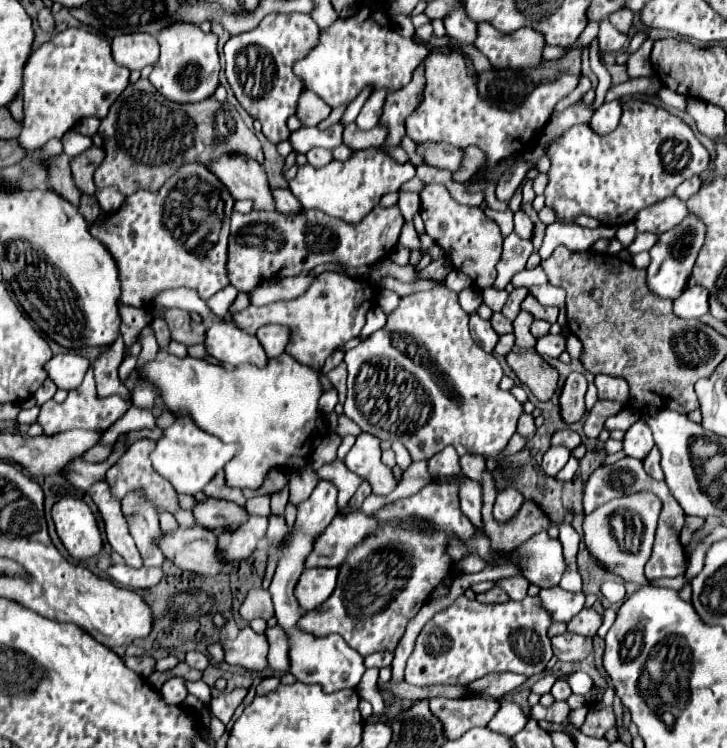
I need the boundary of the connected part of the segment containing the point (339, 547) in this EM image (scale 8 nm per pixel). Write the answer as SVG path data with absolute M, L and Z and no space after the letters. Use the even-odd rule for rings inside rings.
M362 511L338 513L336 519L332 519L332 523L318 535L318 539L314 539L304 567L340 567L352 547L368 539L376 527L380 527L380 521L364 515Z

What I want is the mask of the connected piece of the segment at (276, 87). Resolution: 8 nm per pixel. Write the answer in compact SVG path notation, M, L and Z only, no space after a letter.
M270 13L256 29L234 35L224 45L226 79L234 91L234 97L252 119L258 119L262 123L262 133L272 143L284 141L290 135L286 119L294 115L298 95L304 89L302 81L292 73L292 65L316 45L318 35L320 27L310 15Z

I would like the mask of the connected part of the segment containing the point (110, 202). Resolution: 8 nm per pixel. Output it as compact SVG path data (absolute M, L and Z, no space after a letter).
M108 187L108 189L98 189L96 191L96 199L100 203L100 207L106 211L106 213L112 213L120 207L120 203L124 201L124 195L114 189L114 187Z

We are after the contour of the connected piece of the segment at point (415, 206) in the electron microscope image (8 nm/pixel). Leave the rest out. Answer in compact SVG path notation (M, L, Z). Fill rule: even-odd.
M400 193L400 211L406 221L414 221L414 215L420 211L420 195L418 193Z

